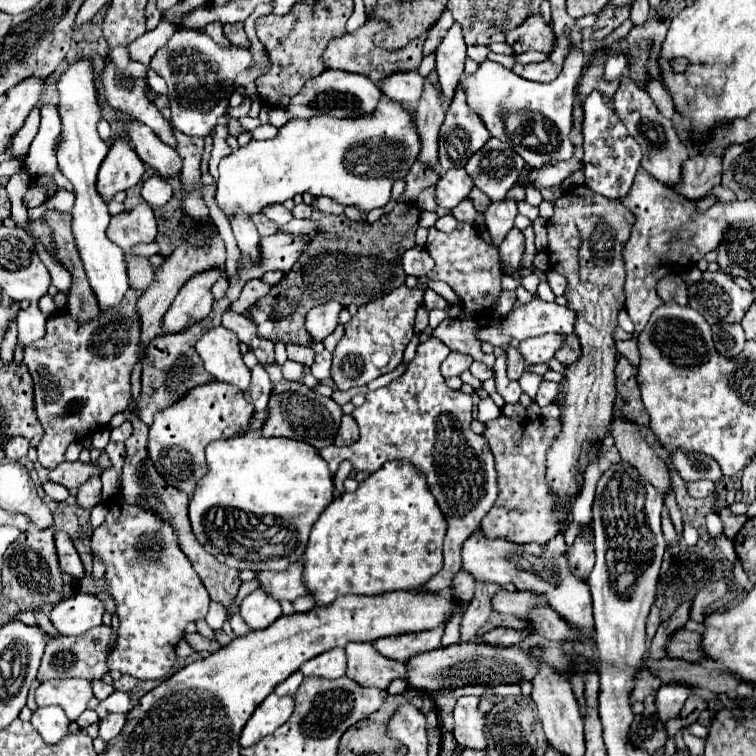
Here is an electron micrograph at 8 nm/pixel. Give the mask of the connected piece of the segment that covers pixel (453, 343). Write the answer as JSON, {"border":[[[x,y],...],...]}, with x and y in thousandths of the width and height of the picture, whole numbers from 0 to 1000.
{"border":[[[587,422],[571,440],[587,451],[598,464],[608,464],[616,470],[624,470],[630,478],[643,480],[646,485],[653,485],[653,470],[643,470],[635,456],[638,451],[632,451],[630,438],[635,435],[635,430],[630,427],[630,422]]]}

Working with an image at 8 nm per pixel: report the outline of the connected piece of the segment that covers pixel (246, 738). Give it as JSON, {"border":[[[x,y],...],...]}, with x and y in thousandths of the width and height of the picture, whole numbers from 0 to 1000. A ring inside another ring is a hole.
{"border":[[[357,917],[339,935],[333,948],[323,959],[323,964],[317,970],[317,985],[331,988],[331,985],[341,983],[347,975],[365,967],[386,946],[386,938],[389,938],[386,922],[368,922],[365,917]]]}

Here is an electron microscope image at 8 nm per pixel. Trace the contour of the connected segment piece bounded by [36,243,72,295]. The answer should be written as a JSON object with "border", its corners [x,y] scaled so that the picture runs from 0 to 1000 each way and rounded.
{"border":[[[48,321],[48,327],[50,327],[50,335],[53,335],[53,343],[58,343],[61,356],[63,356],[66,364],[69,364],[69,377],[74,377],[82,388],[90,390],[93,377],[95,377],[95,364],[90,361],[90,356],[85,356],[79,348],[74,348],[74,345],[56,329],[53,321]]]}

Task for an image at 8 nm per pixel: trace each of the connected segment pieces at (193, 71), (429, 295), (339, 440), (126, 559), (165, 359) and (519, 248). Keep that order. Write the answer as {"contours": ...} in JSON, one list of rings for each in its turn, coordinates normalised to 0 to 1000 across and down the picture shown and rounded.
{"contours":[[[[233,41],[230,49],[209,65],[201,75],[198,89],[220,104],[222,131],[228,147],[228,165],[243,179],[272,181],[286,165],[286,157],[296,152],[307,110],[315,94],[325,91],[333,83],[328,65],[304,60],[302,65],[288,62],[272,44],[259,41]]],[[[563,382],[561,385],[561,403],[563,403],[563,409],[574,409],[574,406],[587,409],[593,403],[593,398],[587,393],[582,393],[579,388],[574,388],[571,382]]],[[[455,549],[452,560],[447,565],[447,573],[442,578],[442,589],[463,589],[471,583],[471,578],[474,578],[474,562],[471,562],[468,552]]],[[[153,655],[146,663],[146,676],[138,692],[130,700],[124,700],[122,734],[130,737],[140,750],[138,782],[148,787],[153,798],[153,811],[159,819],[156,853],[143,869],[146,885],[156,885],[159,890],[169,890],[183,898],[220,896],[233,874],[230,853],[238,848],[238,837],[243,837],[246,824],[272,816],[275,782],[270,779],[265,763],[254,753],[254,745],[249,742],[249,737],[241,731],[233,710],[235,705],[222,689],[206,684],[201,673],[167,665],[161,655]]],[[[259,430],[259,433],[249,433],[243,438],[235,438],[235,440],[212,443],[201,451],[201,456],[196,456],[193,478],[188,483],[188,520],[183,528],[183,544],[193,562],[201,562],[206,546],[235,533],[257,512],[286,504],[280,496],[275,496],[275,491],[267,483],[265,470],[257,462],[259,446],[265,446],[265,440],[267,440],[267,435]]],[[[677,303],[667,319],[659,324],[659,332],[661,332],[661,340],[664,345],[675,353],[675,356],[685,356],[685,348],[690,343],[690,335],[693,335],[693,308],[688,303]]]]}

